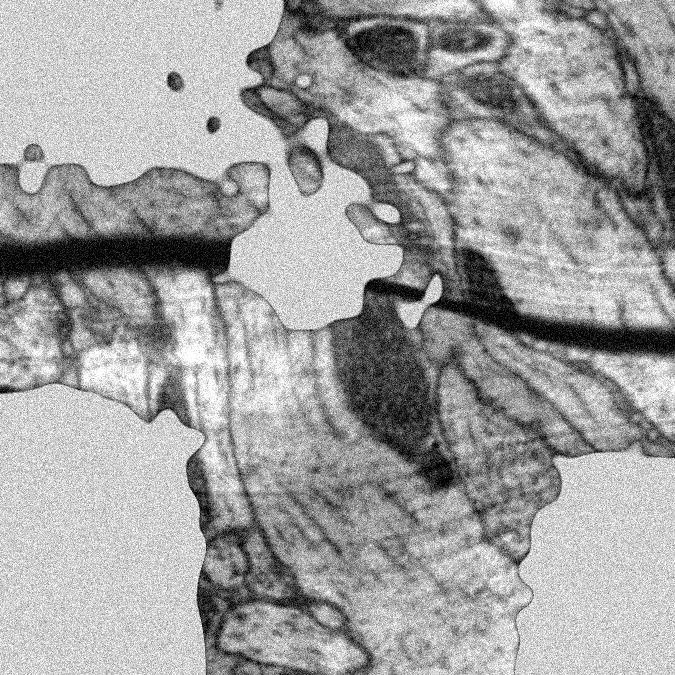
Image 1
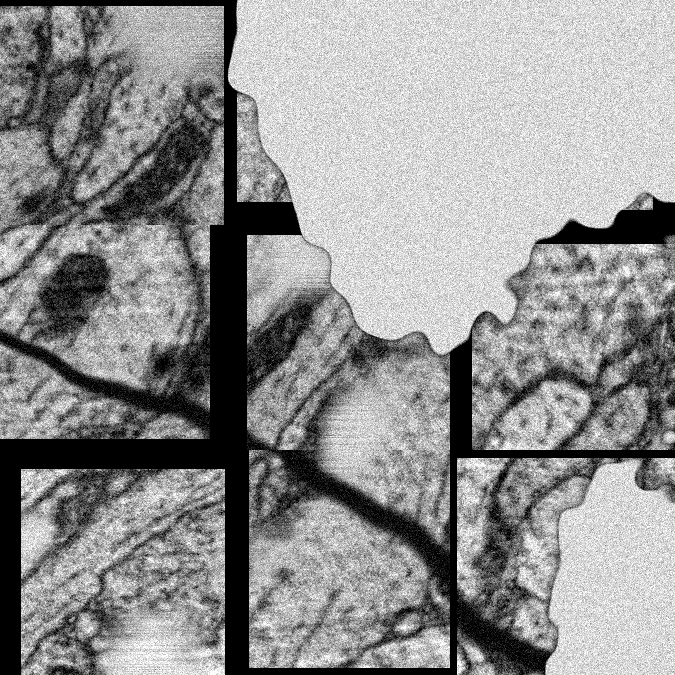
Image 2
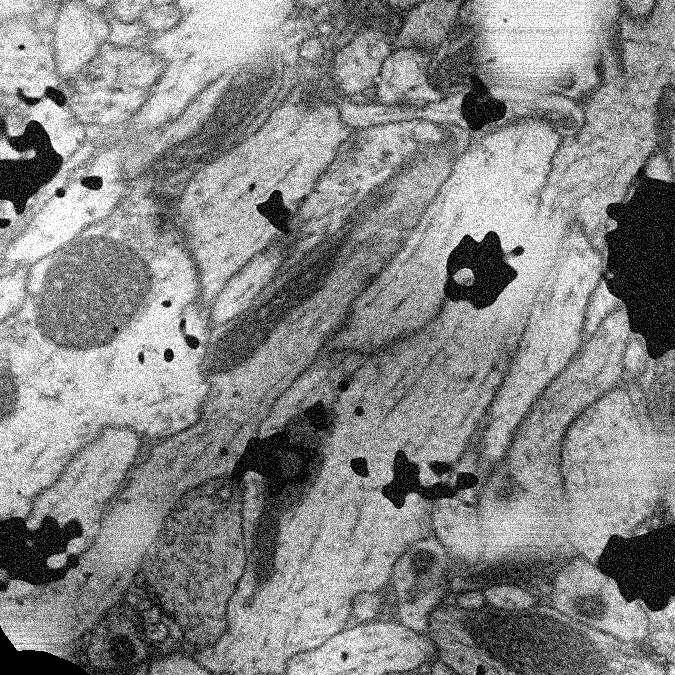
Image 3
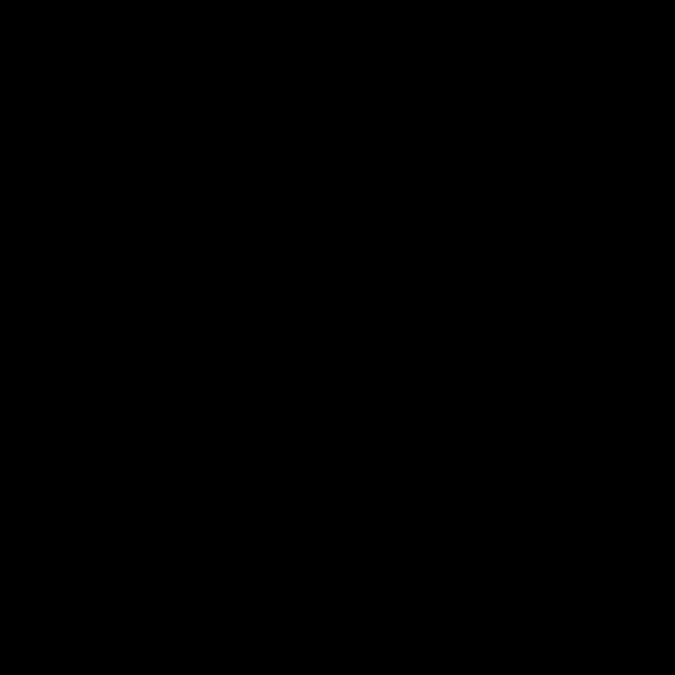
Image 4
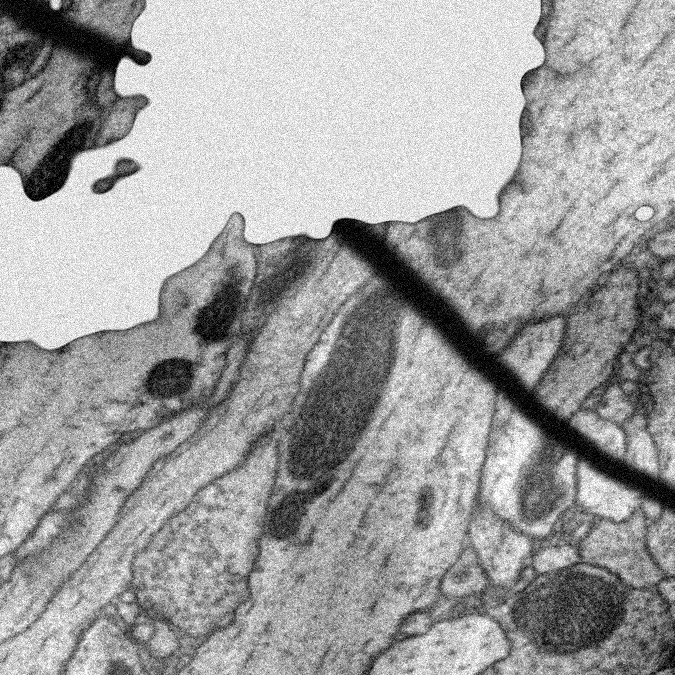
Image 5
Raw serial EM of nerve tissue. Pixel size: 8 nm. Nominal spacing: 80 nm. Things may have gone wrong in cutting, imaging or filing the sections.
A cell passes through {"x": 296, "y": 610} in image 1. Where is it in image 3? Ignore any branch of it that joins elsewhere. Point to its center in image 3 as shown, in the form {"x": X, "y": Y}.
{"x": 362, "y": 653}

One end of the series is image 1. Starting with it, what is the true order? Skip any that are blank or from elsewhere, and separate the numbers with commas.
1, 5, 2, 3

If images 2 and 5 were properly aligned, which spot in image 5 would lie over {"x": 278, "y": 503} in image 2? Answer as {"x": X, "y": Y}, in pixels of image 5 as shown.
{"x": 280, "y": 503}

